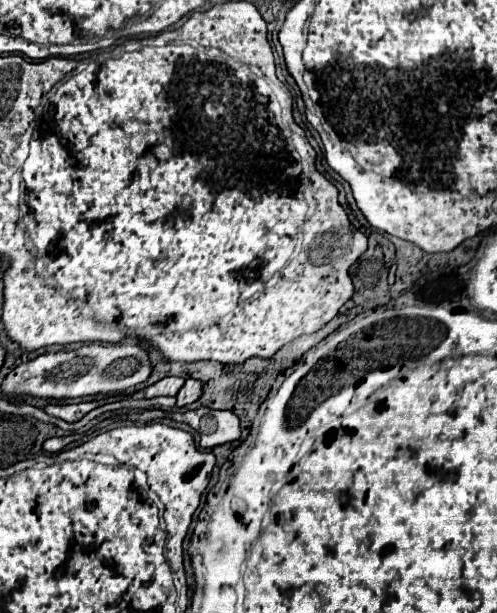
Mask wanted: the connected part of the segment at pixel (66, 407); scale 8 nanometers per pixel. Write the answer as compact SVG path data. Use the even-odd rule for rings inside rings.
M91 400L91 404L51 404L45 408L47 414L55 416L55 418L63 418L67 422L77 422L81 420L89 410L97 408L99 404L95 400Z

